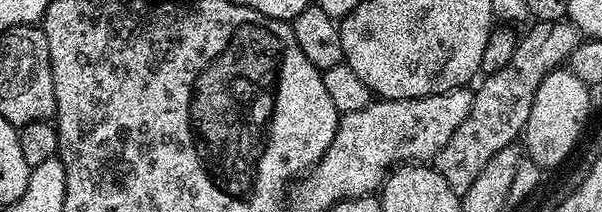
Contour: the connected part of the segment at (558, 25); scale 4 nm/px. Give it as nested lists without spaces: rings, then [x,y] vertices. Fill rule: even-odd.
[[[570,19],[562,21],[541,21],[536,20],[535,26],[527,34],[518,38],[518,45],[513,51],[513,57],[508,65],[502,67],[495,74],[489,74],[482,78],[483,86],[474,90],[471,98],[471,110],[469,115],[465,115],[465,123],[453,131],[453,139],[441,147],[441,151],[436,153],[433,158],[433,168],[449,183],[449,187],[457,194],[465,194],[469,187],[473,187],[473,179],[485,171],[485,165],[497,151],[501,151],[506,145],[514,145],[520,140],[523,128],[527,125],[529,111],[533,107],[533,95],[537,95],[537,87],[543,82],[543,78],[551,72],[552,69],[560,66],[568,60],[571,52],[577,48],[581,42],[579,28],[573,24]]]

